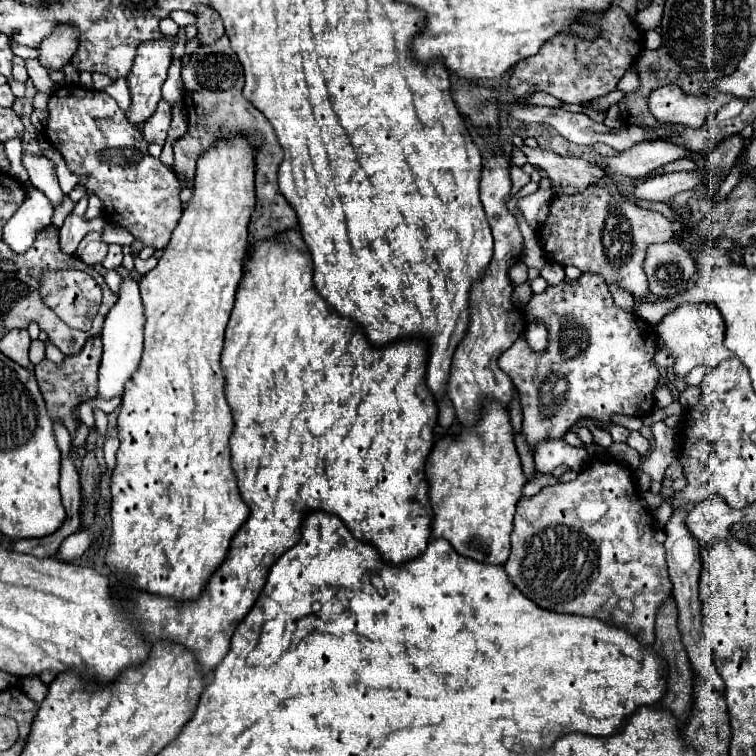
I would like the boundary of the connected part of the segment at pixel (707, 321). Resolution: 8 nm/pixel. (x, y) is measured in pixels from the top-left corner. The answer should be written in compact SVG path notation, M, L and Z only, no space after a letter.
M683 304L681 308L667 314L657 326L657 332L665 346L671 350L675 364L675 372L691 372L695 366L707 366L709 370L715 368L719 362L731 358L733 354L723 346L725 336L725 322L715 304Z

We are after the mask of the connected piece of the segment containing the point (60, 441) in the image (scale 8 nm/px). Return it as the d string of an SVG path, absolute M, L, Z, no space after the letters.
M55 421L53 423L53 429L57 445L61 451L61 458L66 458L69 456L72 449L71 436L69 431L59 421Z

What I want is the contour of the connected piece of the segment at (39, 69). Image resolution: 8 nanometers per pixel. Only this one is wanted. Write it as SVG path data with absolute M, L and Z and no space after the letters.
M27 60L27 70L29 70L29 78L33 80L33 86L37 88L37 92L45 92L51 94L55 82L49 76L49 70L45 66L41 66L37 60Z

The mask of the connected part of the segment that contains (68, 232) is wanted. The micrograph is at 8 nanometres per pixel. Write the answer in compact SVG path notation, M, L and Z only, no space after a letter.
M69 214L59 230L59 246L65 254L75 254L81 238L87 232L96 231L103 232L106 220L104 218L96 218L95 220L85 222L83 218L79 218L77 214Z

